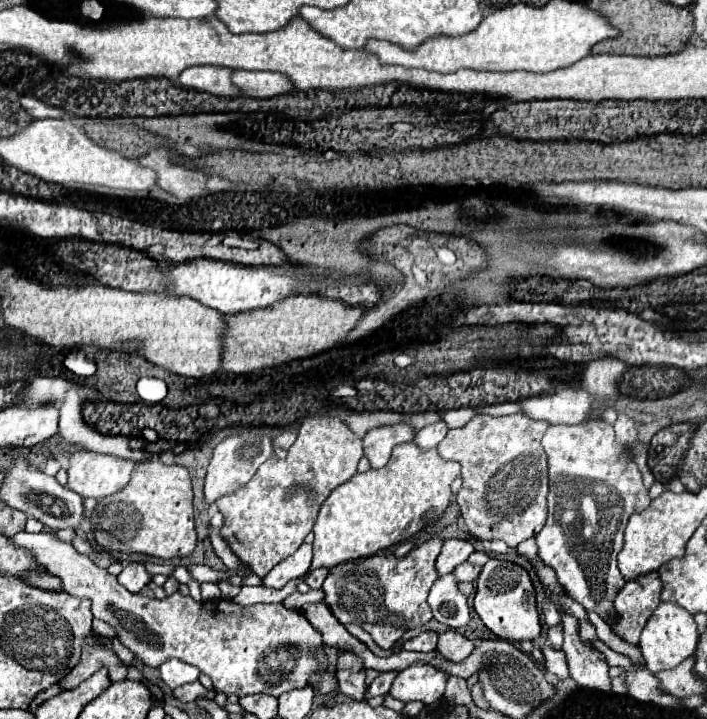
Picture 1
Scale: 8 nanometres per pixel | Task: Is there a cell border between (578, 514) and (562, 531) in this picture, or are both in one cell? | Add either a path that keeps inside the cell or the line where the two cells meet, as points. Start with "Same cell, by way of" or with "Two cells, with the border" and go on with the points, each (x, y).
Same cell, by way of (576, 524)

